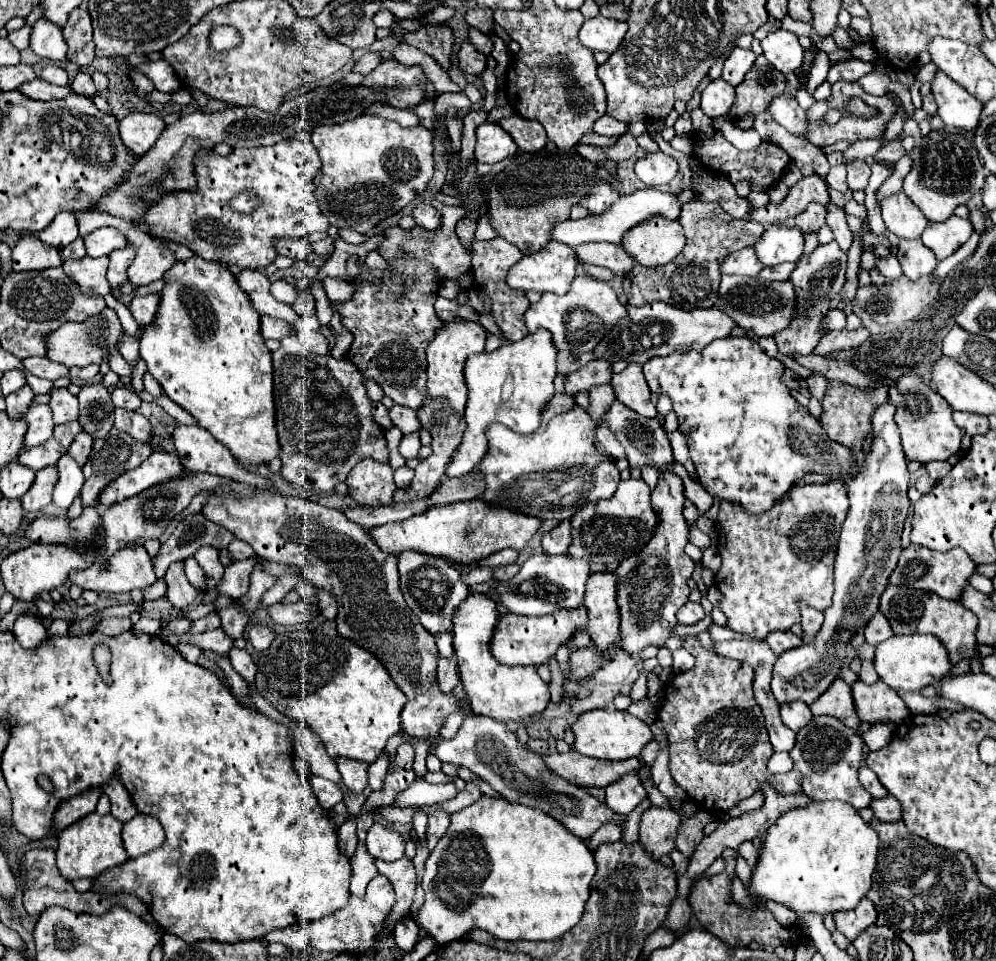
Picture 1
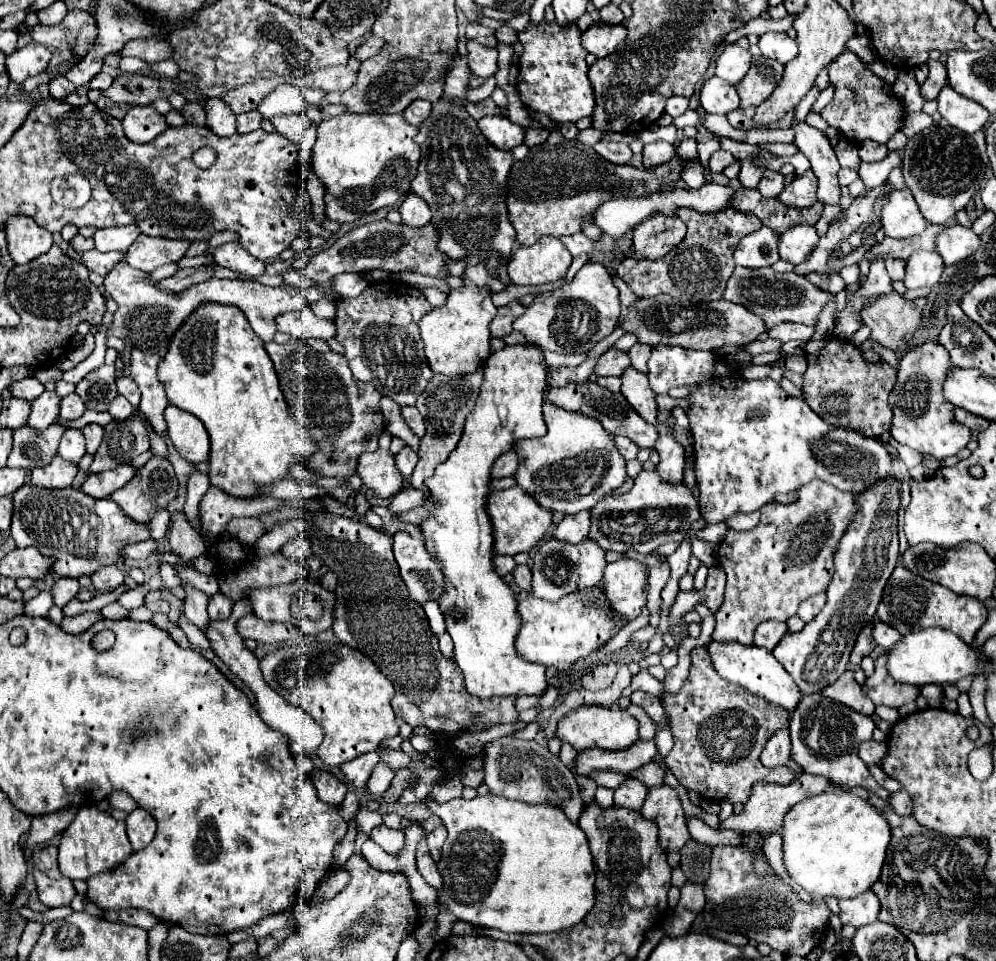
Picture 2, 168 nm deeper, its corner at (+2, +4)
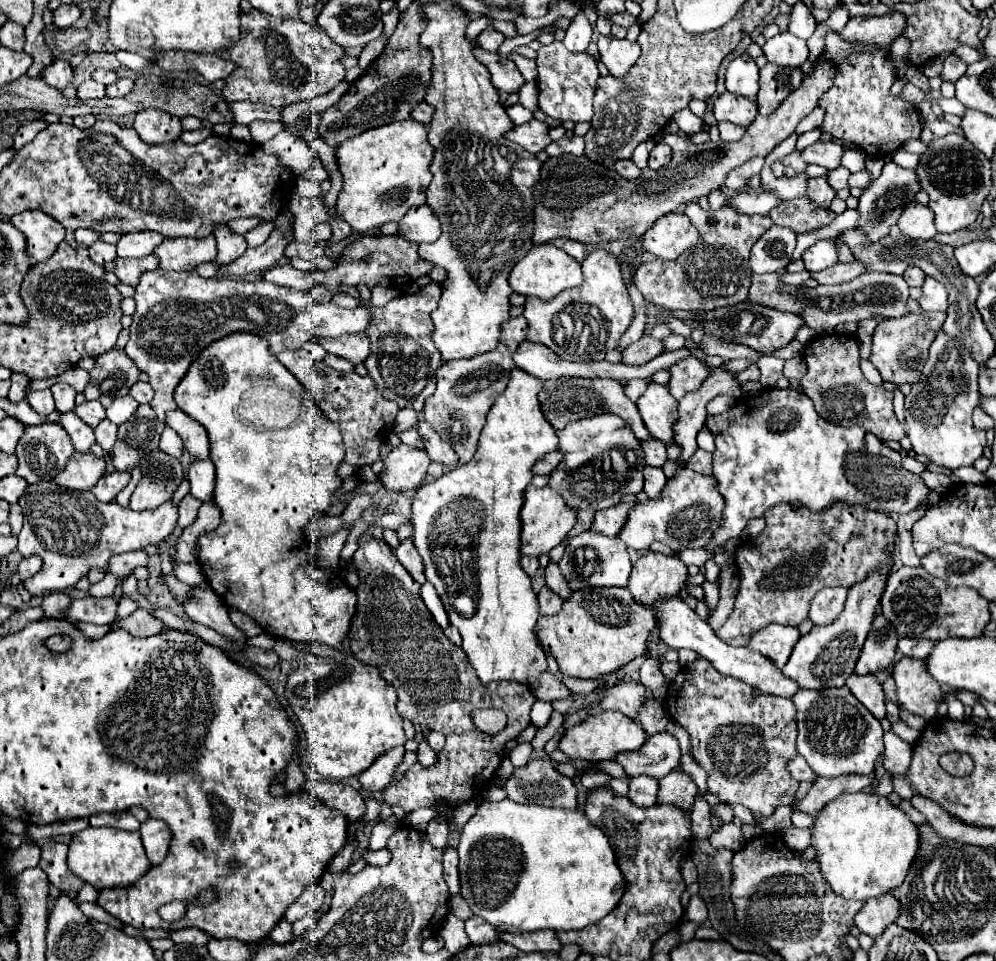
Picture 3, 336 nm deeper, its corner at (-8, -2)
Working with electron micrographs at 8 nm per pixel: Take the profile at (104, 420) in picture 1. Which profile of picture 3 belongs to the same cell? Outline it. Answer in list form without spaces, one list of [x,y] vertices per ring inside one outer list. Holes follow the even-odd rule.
[[[111,349],[99,355],[95,367],[89,371],[91,381],[85,387],[87,399],[97,399],[107,409],[117,397],[125,397],[131,385],[139,379],[139,369],[127,359],[123,349]]]

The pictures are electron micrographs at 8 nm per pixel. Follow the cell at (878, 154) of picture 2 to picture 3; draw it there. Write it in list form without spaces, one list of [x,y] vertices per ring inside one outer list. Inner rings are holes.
[[[887,161],[883,167],[881,177],[859,197],[859,221],[857,221],[857,229],[863,229],[865,235],[871,235],[871,241],[879,241],[881,237],[885,237],[889,233],[889,227],[897,223],[901,209],[915,199],[917,191],[919,191],[919,179],[915,175],[915,171],[911,169],[903,169],[899,165],[895,165],[893,161]]]

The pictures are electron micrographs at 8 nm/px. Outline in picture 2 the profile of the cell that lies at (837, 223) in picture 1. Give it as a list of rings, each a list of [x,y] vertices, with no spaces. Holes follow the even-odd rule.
[[[807,123],[791,125],[791,129],[795,131],[795,143],[797,143],[797,147],[811,161],[811,169],[813,169],[815,177],[819,179],[817,199],[821,203],[837,205],[839,199],[841,199],[839,183],[837,183],[839,163],[835,159],[831,143],[827,141],[827,137],[821,131],[809,127]]]

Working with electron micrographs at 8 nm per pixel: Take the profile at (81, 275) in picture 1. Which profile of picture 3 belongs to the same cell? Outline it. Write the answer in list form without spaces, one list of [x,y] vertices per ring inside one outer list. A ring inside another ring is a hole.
[[[147,255],[143,259],[121,259],[121,257],[117,257],[113,273],[119,277],[121,283],[135,285],[143,271],[153,271],[157,267],[159,267],[159,261],[155,259],[155,255]]]

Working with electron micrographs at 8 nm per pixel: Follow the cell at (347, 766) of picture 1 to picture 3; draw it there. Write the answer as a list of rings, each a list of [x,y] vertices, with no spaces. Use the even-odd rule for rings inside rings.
[[[393,747],[391,751],[383,753],[375,763],[363,771],[357,779],[365,791],[383,791],[391,781],[393,781],[393,771],[403,759],[405,749],[403,747]]]

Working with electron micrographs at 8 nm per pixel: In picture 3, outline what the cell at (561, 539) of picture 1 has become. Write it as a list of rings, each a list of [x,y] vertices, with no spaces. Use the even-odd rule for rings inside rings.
[[[615,503],[613,507],[607,507],[603,511],[597,511],[593,517],[593,523],[589,527],[589,531],[595,533],[603,533],[607,537],[615,537],[619,527],[623,525],[623,519],[627,515],[627,511],[633,507],[633,503]]]

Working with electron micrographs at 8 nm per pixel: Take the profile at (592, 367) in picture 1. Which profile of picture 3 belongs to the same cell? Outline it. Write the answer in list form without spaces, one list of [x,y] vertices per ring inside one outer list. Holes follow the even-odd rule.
[[[641,337],[639,341],[635,341],[633,345],[629,345],[627,349],[623,349],[621,353],[621,363],[625,365],[645,365],[651,359],[655,359],[659,353],[663,353],[663,345],[661,341],[649,339],[649,337]]]

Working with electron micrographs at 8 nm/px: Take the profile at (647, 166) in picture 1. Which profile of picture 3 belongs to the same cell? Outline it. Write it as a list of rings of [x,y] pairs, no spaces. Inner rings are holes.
[[[657,145],[653,151],[651,151],[651,155],[649,155],[649,167],[651,169],[661,169],[661,167],[665,167],[669,161],[671,161],[671,157],[673,157],[673,153],[671,153],[671,149],[667,147],[667,145]]]

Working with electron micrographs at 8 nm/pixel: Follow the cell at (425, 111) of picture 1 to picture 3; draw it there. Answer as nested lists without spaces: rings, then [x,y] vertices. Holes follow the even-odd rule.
[[[419,103],[413,111],[411,111],[411,117],[423,125],[429,125],[431,121],[431,115],[433,115],[433,107],[429,103]]]

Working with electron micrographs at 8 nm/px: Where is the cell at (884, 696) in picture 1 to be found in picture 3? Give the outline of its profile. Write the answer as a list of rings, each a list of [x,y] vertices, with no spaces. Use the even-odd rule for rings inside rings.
[[[903,657],[893,665],[897,701],[903,709],[921,715],[925,721],[935,719],[937,705],[943,697],[939,683],[927,679],[921,659]]]

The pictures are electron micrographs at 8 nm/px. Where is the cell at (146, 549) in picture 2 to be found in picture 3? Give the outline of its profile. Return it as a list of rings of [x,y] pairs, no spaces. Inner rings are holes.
[[[131,551],[123,555],[115,555],[111,557],[111,573],[119,577],[127,577],[133,573],[133,569],[147,567],[147,563],[149,563],[149,555],[145,551]]]

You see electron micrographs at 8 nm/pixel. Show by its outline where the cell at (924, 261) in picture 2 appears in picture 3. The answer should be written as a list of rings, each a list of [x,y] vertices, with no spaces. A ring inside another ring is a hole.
[[[925,277],[923,283],[923,297],[919,299],[919,305],[923,311],[945,311],[947,309],[947,291],[941,281],[933,277]]]

